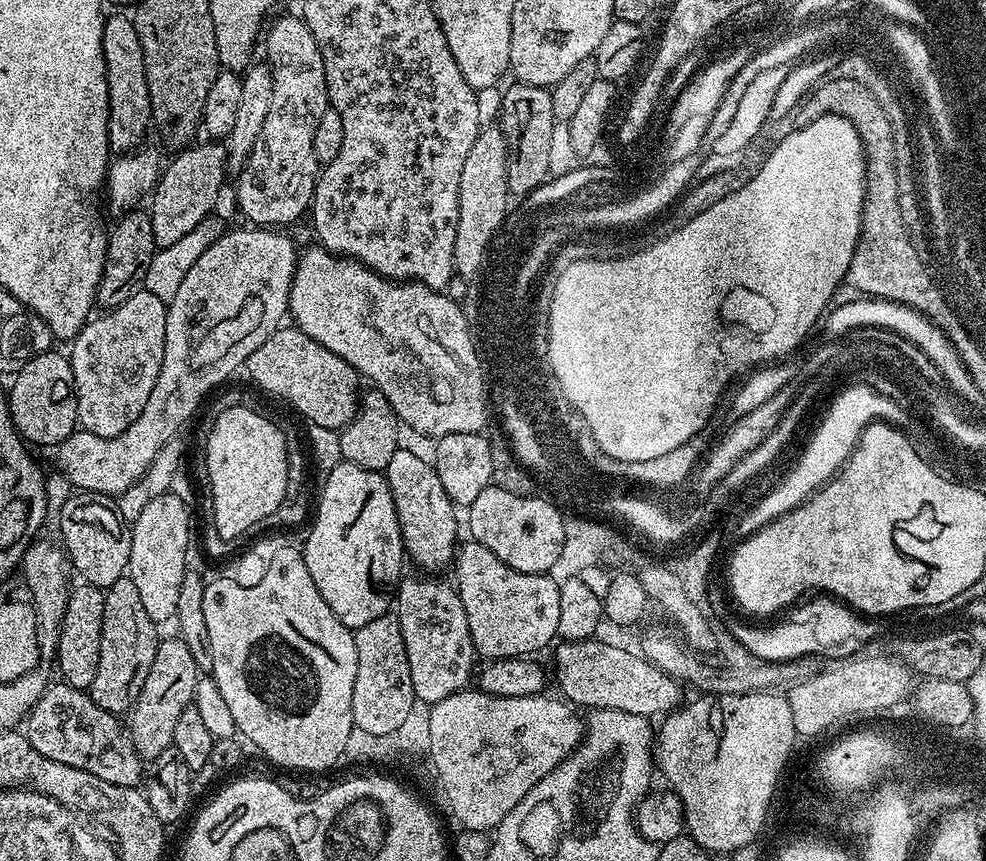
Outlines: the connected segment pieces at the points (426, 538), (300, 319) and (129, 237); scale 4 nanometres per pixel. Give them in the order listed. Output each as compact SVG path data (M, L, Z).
M401 446L390 458L390 466L383 470L388 479L390 494L394 498L394 506L398 510L398 522L404 539L404 550L409 561L417 564L417 569L427 570L436 574L453 563L458 551L456 540L456 513L451 498L443 489L442 481L433 465L423 460L416 452L411 452L408 446Z
M313 246L308 253L301 255L296 261L296 273L292 279L292 289L288 299L288 311L295 327L301 328L308 337L330 350L330 354L338 354L338 358L346 361L354 371L361 377L369 380L369 385L374 386L375 391L382 393L390 402L390 406L396 411L397 416L405 425L408 424L416 432L421 432L424 436L439 438L448 434L470 434L471 432L483 433L488 424L488 408L490 410L490 396L486 391L486 380L484 384L484 372L480 369L482 356L478 351L478 344L472 341L469 317L465 309L459 308L450 297L444 296L443 291L435 288L428 288L419 282L401 282L399 280L387 280L384 276L379 276L374 270L365 268L356 260L349 260L347 256L335 256L333 252Z
M144 210L126 211L119 217L116 225L111 225L108 232L108 245L106 246L106 258L102 278L98 282L96 291L96 304L104 310L117 308L126 298L130 298L136 292L141 291L151 259L154 258L157 246L154 238L154 226L152 225L151 211Z

